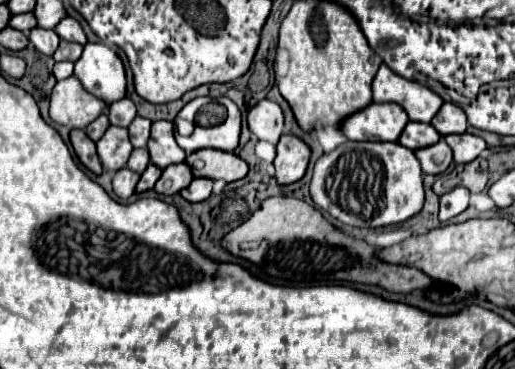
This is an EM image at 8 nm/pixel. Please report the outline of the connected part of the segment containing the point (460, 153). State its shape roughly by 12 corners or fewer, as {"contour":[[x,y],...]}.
{"contour":[[471,133],[449,135],[455,163],[471,163],[487,143]]}

